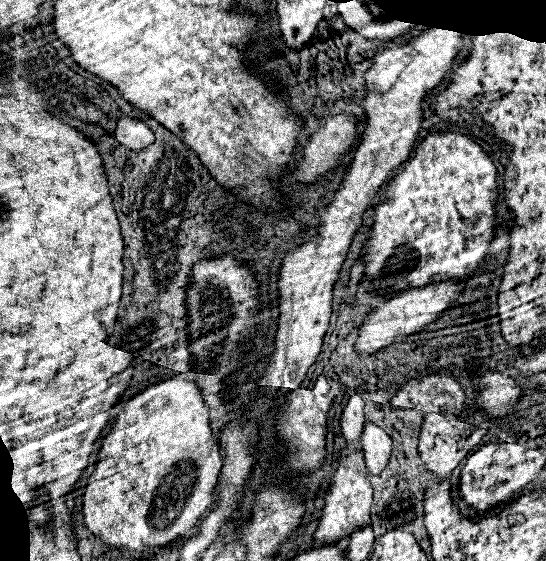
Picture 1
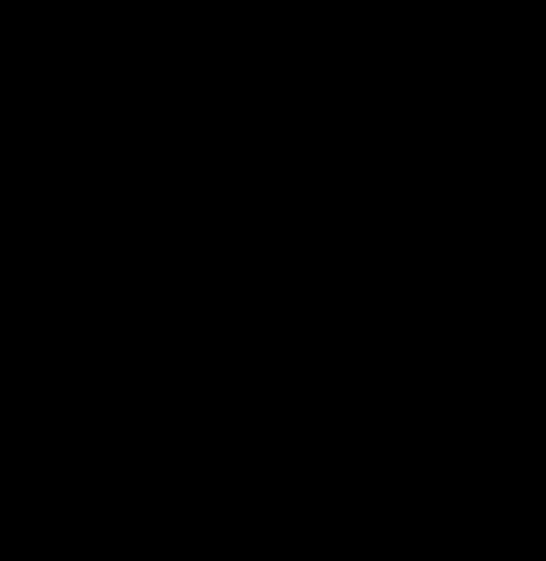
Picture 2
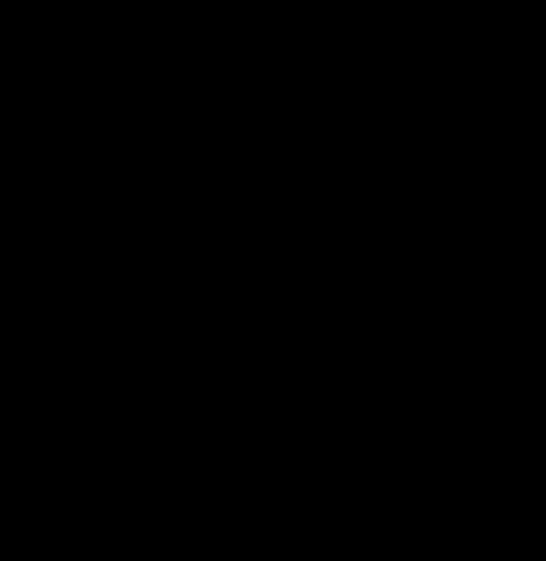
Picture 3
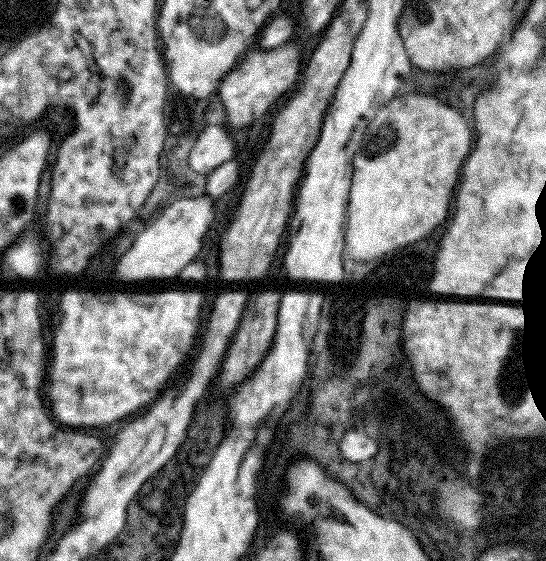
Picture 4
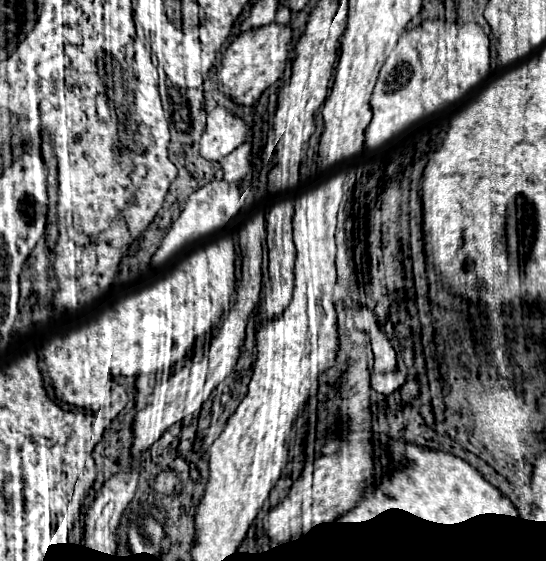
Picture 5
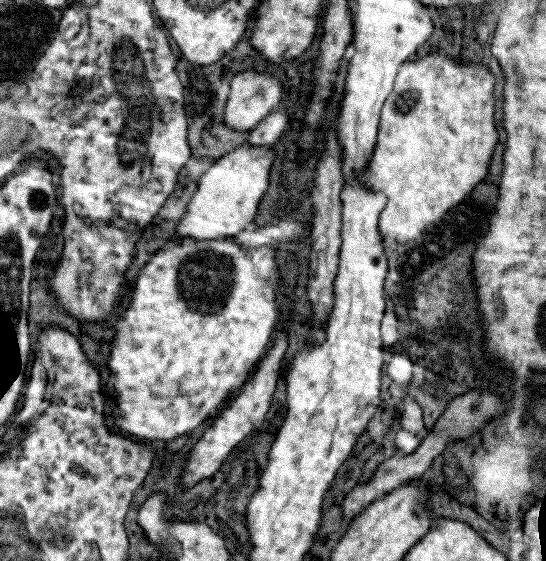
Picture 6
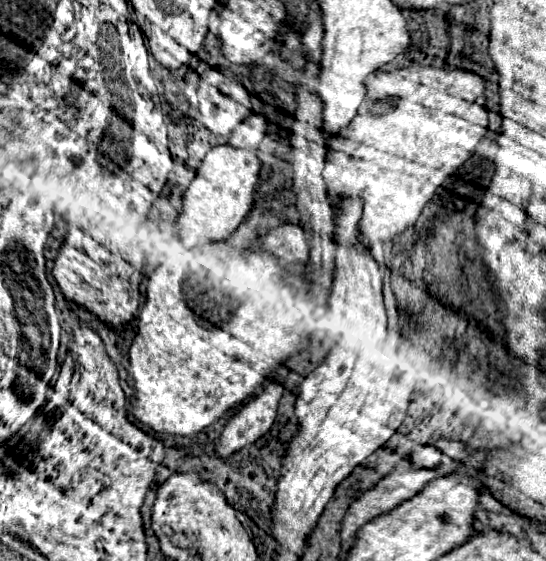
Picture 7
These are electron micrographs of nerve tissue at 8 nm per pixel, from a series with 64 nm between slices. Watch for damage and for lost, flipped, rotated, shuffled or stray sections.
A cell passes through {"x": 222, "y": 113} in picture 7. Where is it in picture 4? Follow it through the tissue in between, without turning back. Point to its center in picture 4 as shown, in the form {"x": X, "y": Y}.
{"x": 212, "y": 150}

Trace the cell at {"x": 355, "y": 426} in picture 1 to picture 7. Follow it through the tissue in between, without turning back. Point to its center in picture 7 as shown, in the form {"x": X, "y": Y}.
{"x": 248, "y": 136}

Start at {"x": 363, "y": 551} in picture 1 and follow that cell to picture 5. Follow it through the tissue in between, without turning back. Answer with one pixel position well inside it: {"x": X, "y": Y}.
{"x": 263, "y": 13}

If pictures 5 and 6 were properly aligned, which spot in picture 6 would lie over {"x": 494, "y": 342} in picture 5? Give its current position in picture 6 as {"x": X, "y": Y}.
{"x": 512, "y": 418}

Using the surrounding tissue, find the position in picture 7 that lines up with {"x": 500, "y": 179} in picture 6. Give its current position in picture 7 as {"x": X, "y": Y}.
{"x": 490, "y": 153}

